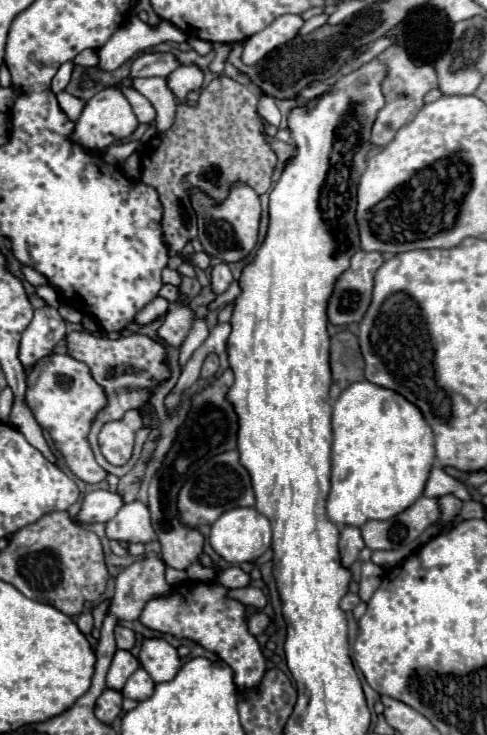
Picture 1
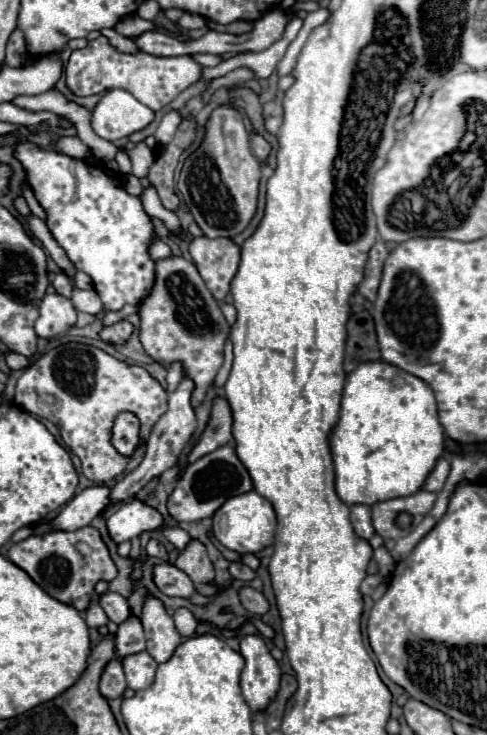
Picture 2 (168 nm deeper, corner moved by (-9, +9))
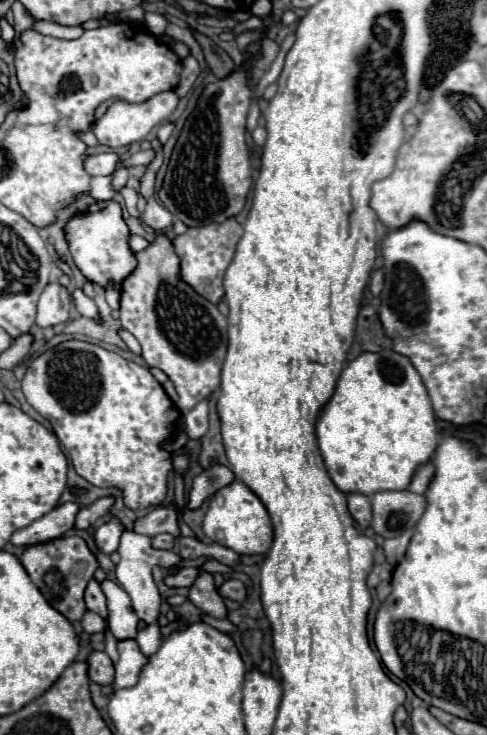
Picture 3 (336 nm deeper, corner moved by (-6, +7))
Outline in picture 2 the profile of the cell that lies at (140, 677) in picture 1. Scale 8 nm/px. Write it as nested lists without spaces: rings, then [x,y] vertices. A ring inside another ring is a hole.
[[[147,651],[127,655],[125,659],[121,659],[121,663],[123,663],[123,669],[125,669],[127,687],[131,687],[133,691],[145,689],[153,683],[157,661]]]

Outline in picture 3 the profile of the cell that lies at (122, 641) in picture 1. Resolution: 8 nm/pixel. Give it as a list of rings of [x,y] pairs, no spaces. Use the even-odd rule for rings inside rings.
[[[92,579],[86,587],[86,595],[84,595],[84,601],[86,601],[86,607],[94,613],[98,613],[100,617],[108,619],[108,607],[106,607],[106,595],[102,591],[102,587]]]

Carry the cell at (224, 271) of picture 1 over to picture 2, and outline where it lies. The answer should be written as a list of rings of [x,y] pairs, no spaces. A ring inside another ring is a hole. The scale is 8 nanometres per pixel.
[[[201,235],[189,243],[189,255],[199,275],[213,291],[215,299],[223,301],[229,293],[229,283],[239,267],[239,245],[231,239],[209,239]]]

